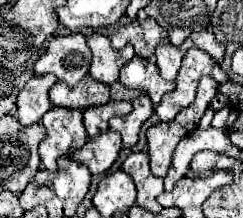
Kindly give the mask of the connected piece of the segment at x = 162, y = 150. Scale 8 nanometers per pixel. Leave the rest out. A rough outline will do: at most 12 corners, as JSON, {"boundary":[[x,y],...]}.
{"boundary":[[201,77],[195,101],[171,123],[147,129],[151,173],[165,177],[177,143],[193,129],[217,93]]}

